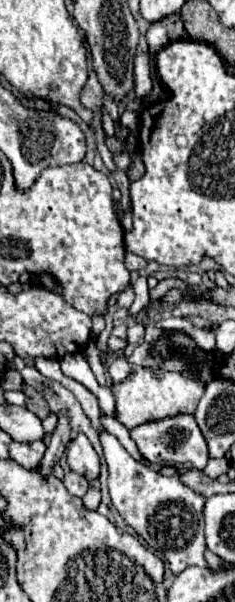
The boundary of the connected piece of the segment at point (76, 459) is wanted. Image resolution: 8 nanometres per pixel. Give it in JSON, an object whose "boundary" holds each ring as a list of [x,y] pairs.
{"boundary":[[[77,434],[67,446],[67,464],[73,472],[83,474],[89,480],[95,480],[99,476],[99,456],[89,444],[85,434]]]}

